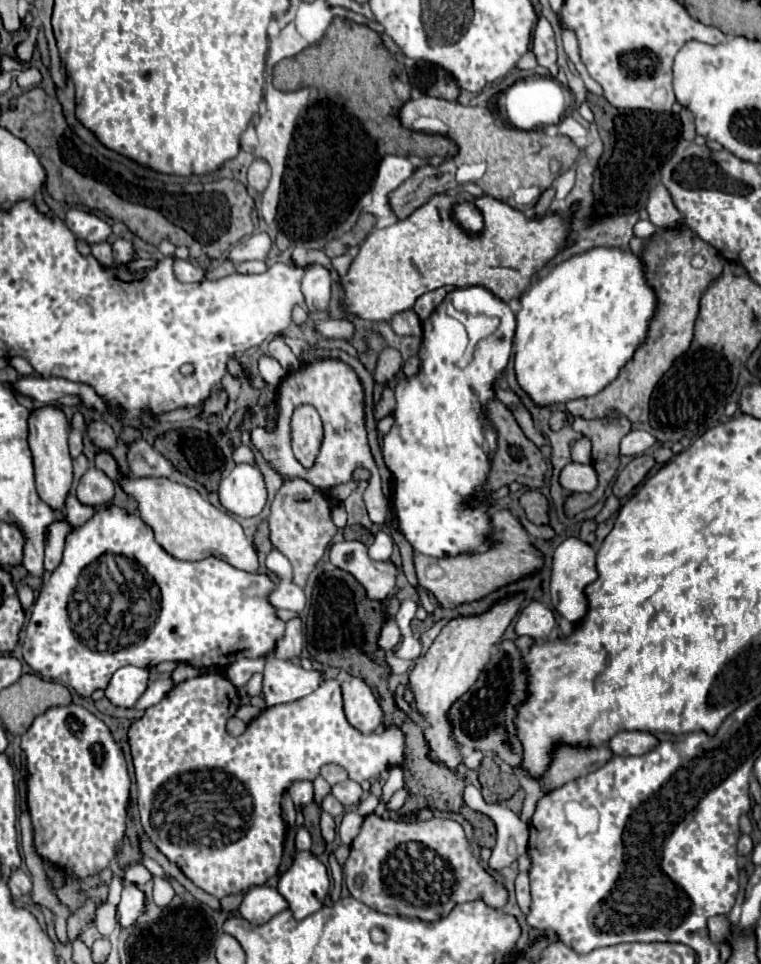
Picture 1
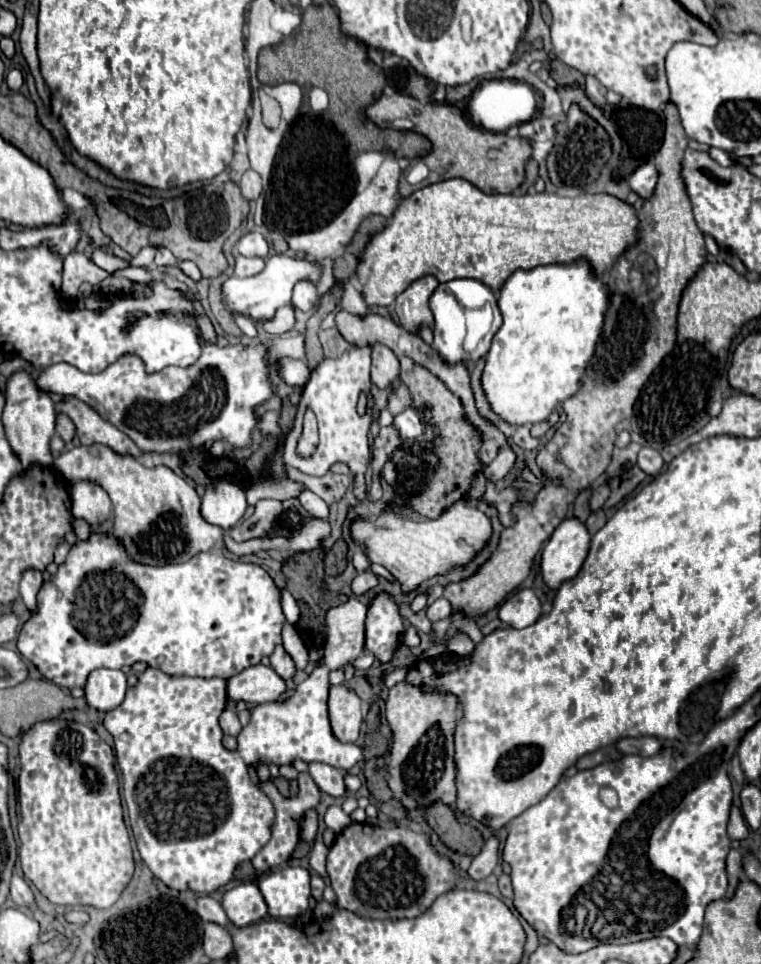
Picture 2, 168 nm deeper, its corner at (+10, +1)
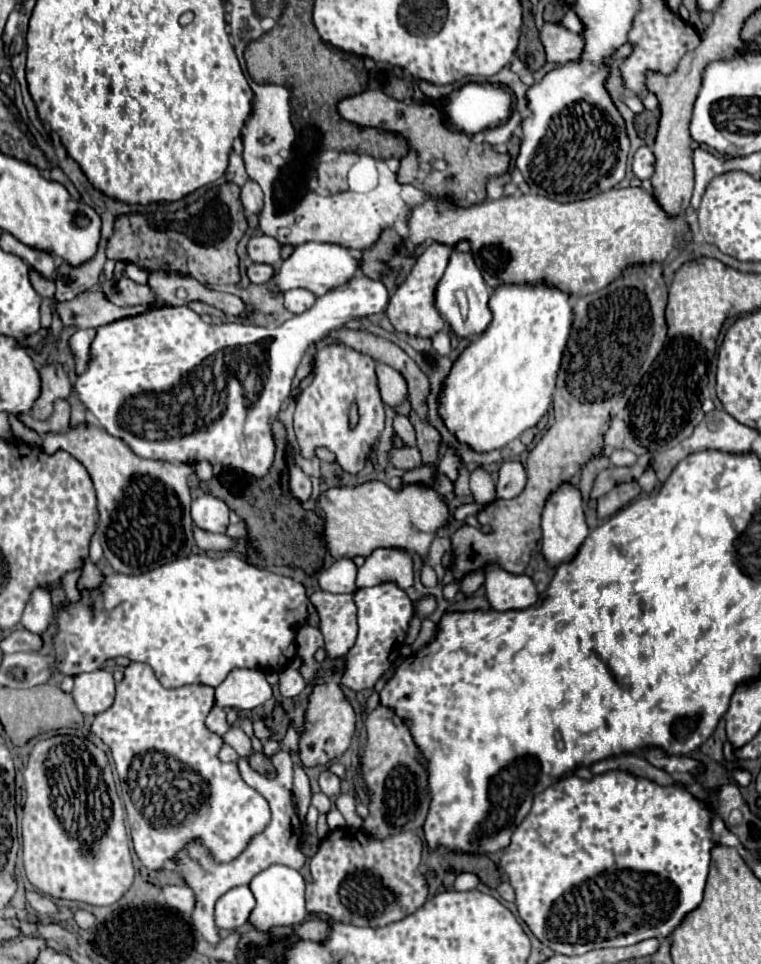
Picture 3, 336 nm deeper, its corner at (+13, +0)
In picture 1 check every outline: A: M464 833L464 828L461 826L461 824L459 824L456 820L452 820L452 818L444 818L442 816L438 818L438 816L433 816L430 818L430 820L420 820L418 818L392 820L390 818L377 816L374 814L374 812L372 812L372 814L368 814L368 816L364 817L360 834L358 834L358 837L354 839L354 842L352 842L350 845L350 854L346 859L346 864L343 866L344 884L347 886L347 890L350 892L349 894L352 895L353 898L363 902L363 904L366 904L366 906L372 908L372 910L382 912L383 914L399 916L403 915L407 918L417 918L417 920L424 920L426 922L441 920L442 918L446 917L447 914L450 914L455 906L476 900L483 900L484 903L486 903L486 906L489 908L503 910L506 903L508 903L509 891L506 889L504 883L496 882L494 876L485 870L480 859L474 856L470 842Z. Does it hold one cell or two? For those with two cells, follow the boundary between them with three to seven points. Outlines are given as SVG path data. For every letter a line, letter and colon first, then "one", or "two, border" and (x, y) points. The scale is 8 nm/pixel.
A: one

